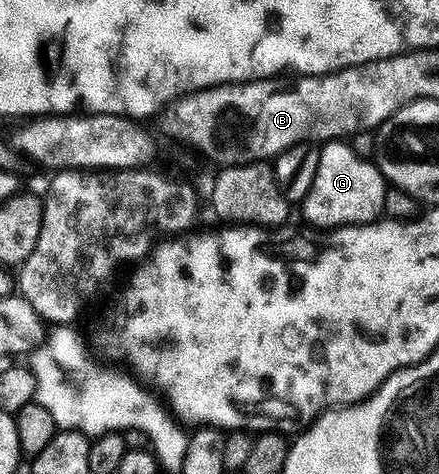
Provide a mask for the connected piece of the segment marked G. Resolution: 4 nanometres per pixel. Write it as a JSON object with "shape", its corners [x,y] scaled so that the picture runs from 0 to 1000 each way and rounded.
{"shape":[[[781,293],[743,300],[722,335],[722,371],[713,395],[686,428],[690,458],[702,477],[727,487],[772,483],[781,475],[836,475],[866,464],[886,390],[852,338],[813,327]]]}

